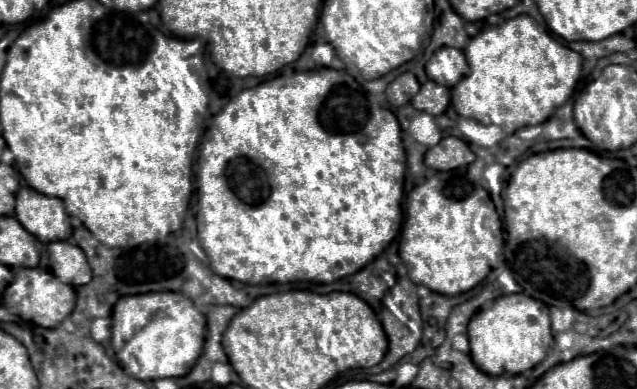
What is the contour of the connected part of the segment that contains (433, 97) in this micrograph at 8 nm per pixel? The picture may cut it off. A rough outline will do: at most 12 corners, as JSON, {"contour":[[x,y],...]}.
{"contour":[[426,81],[412,97],[418,111],[442,115],[450,103],[446,87]]}

